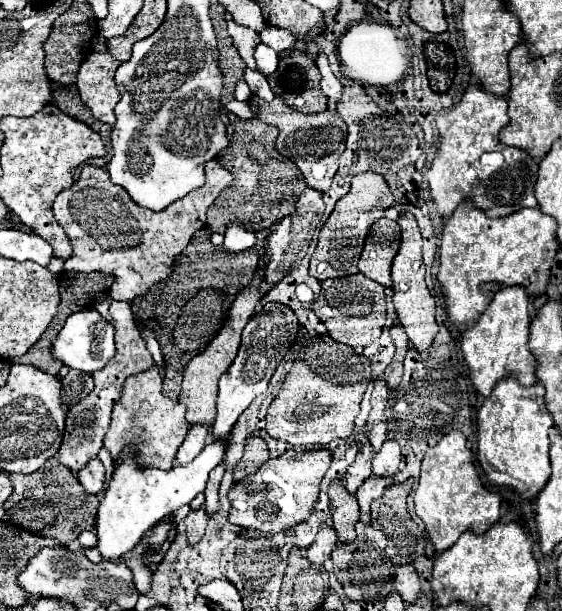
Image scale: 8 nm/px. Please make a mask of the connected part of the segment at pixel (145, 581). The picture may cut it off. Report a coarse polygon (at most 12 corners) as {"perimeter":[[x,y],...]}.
{"perimeter":[[124,558],[140,594],[150,592],[152,568],[142,558]]}

